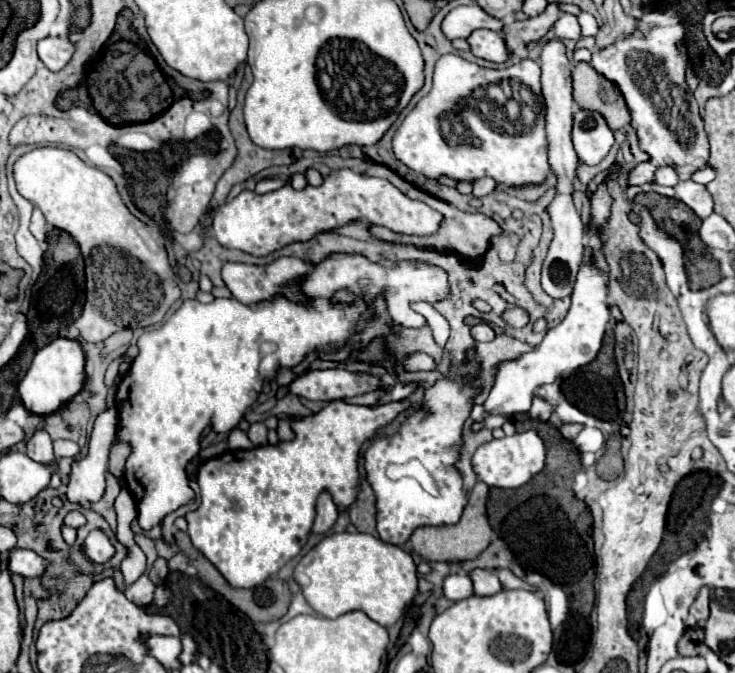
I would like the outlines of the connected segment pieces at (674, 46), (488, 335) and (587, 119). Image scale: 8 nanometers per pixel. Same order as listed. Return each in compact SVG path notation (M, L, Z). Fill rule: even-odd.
M670 22L668 26L652 28L648 36L624 38L624 40L618 40L618 42L602 48L602 50L592 52L590 64L596 72L606 76L620 88L620 92L630 108L632 126L638 132L640 148L644 148L644 152L648 152L650 158L658 166L672 166L680 180L690 180L690 176L696 170L700 170L708 164L708 138L704 136L704 124L698 114L698 104L694 100L694 108L692 108L692 102L690 102L692 92L684 82L686 60L678 50L678 42L684 38L684 34L686 34L686 30L680 22Z
M480 322L480 324L476 324L476 326L472 326L470 328L470 334L472 334L472 338L476 340L476 342L490 342L490 340L494 340L494 330L486 324L486 322Z
M578 108L574 112L572 140L580 162L592 166L592 164L600 164L602 158L614 146L614 132L610 130L602 114ZM590 122L594 124L588 126Z

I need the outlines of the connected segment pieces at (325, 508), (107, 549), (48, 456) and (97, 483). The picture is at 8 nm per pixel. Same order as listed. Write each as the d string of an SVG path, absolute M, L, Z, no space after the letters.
M324 492L320 498L318 498L318 506L316 506L316 520L312 524L312 532L314 534L326 534L334 522L338 518L338 510L332 502L332 498Z
M94 530L88 534L84 542L84 550L92 562L106 562L114 554L114 546L100 530Z
M38 430L28 440L28 456L38 464L54 464L54 452L52 452L52 438L46 430Z
M106 406L96 417L96 422L92 426L92 434L90 434L90 442L88 442L88 454L74 460L72 462L72 470L70 470L70 480L68 480L68 490L66 490L66 498L74 504L80 506L90 506L92 502L98 502L104 494L104 478L106 478L106 464L108 464L108 450L110 444L114 440L114 432L116 432L116 408Z

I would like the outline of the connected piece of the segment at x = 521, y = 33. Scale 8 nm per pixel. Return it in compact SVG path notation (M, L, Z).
M550 4L540 16L536 18L526 18L526 20L506 20L504 28L500 30L506 48L514 50L520 44L530 44L530 42L540 42L546 32L552 28L552 24L558 20L560 10L556 4Z

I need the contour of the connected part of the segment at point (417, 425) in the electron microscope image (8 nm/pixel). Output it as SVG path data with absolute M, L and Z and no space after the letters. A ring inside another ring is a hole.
M463 362L456 368L452 368L444 380L438 380L434 386L426 390L424 396L424 408L412 414L392 438L376 438L370 448L364 454L366 460L366 472L368 480L376 492L376 520L378 520L378 536L382 542L404 546L410 534L420 526L442 526L442 524L456 524L462 516L464 504L466 504L466 492L462 490L460 474L454 470L454 462L458 458L458 444L460 444L460 432L462 422L468 418L472 408L473 397L481 388L472 388L464 383L461 378L465 375L475 377L478 373L477 363ZM410 460L420 460L428 474L434 478L438 494L432 496L424 490L424 486L418 484L418 480L402 478L402 480L390 480L386 476L388 464L406 464Z

